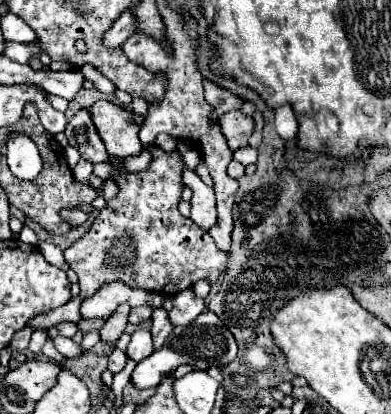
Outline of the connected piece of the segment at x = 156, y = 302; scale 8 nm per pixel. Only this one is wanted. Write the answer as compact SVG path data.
M113 281L103 285L95 295L83 299L81 303L81 319L107 319L119 303L129 303L131 307L149 304L153 308L158 308L163 304L161 294L148 292L142 289L130 289L123 281Z

